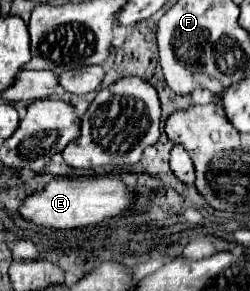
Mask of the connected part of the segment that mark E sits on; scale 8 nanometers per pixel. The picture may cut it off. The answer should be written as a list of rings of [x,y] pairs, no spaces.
[[[76,178],[76,180],[52,180],[42,192],[32,194],[20,206],[20,214],[38,226],[46,228],[86,228],[96,226],[106,218],[118,216],[130,206],[132,188],[126,188],[116,178]]]

